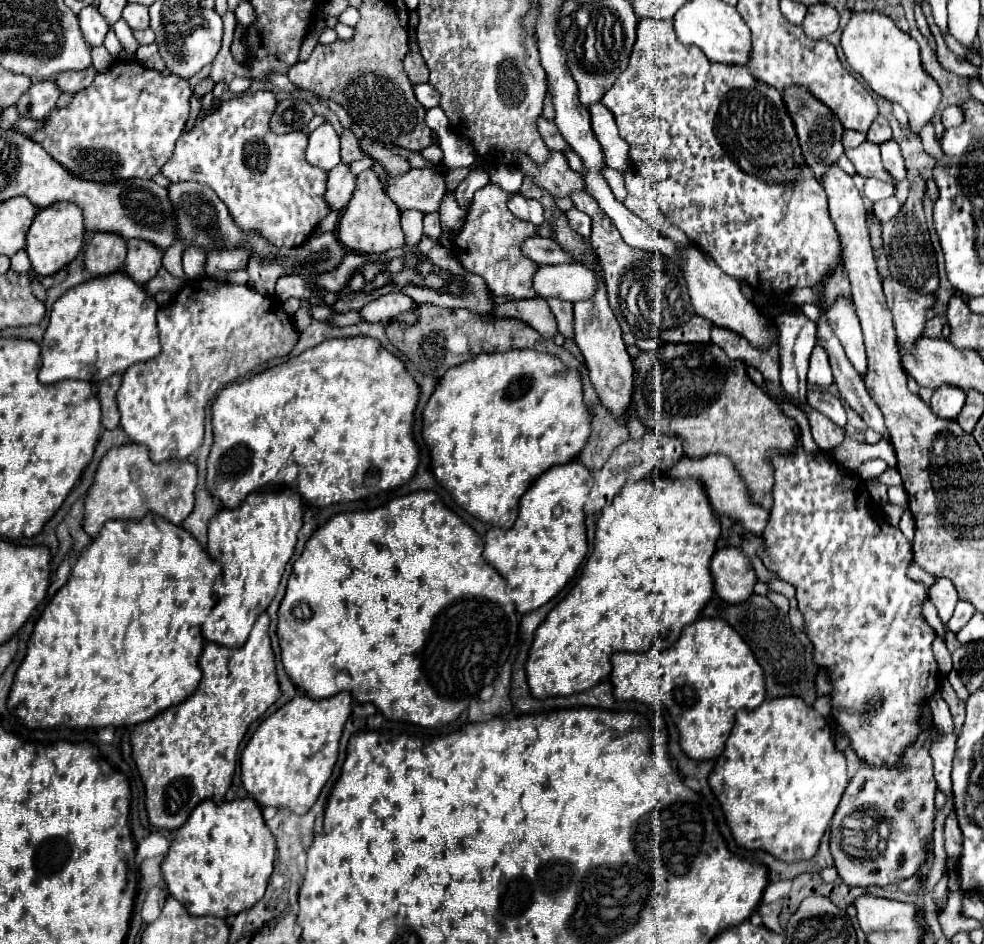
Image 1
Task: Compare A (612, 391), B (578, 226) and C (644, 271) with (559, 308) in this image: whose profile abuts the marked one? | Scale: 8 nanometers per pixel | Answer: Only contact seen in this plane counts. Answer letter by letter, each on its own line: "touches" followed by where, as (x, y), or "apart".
A: touches (573, 320)
B: apart
C: apart

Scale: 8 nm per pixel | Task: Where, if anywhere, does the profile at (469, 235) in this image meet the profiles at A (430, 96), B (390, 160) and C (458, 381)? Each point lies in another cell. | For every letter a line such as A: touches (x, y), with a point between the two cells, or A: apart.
A: apart
B: apart
C: apart

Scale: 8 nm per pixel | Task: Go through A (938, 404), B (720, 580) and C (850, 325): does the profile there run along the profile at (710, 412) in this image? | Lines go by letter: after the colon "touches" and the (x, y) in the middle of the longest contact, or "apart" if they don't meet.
A: apart
B: apart
C: apart

